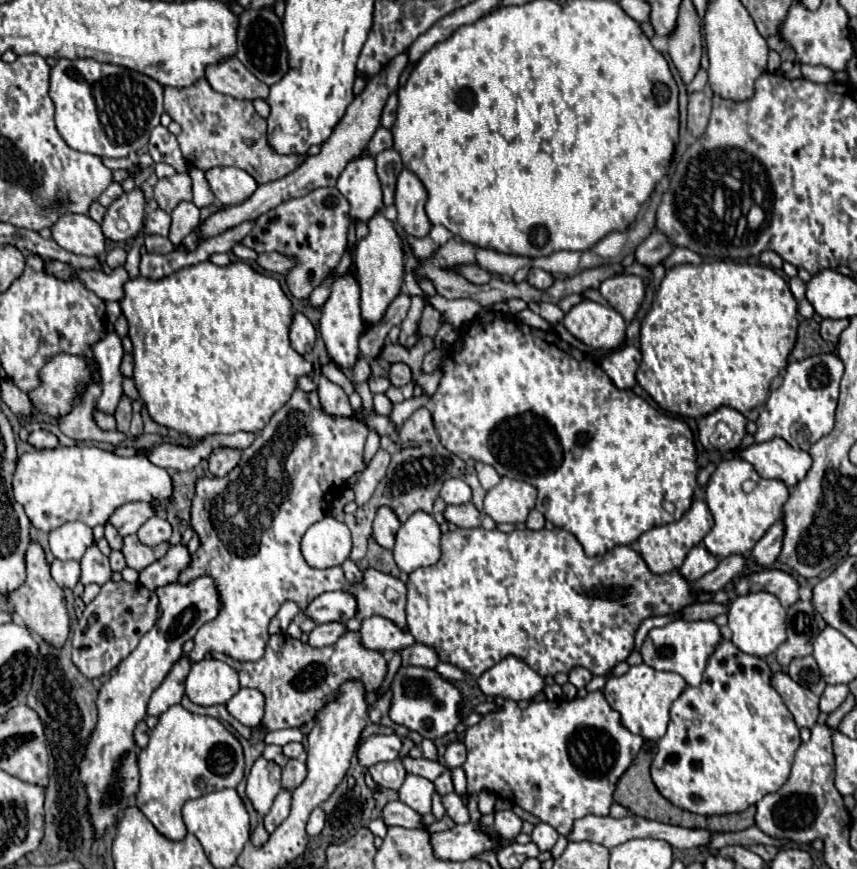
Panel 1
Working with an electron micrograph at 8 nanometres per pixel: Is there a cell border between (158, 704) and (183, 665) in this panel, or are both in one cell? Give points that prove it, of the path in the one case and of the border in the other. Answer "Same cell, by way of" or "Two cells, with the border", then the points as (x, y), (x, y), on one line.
Same cell, by way of (159, 702)

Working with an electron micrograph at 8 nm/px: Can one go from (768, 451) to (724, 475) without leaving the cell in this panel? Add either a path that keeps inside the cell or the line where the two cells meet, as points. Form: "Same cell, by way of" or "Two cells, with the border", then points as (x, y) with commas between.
Two cells, with the border (737, 457), (750, 462), (759, 473), (759, 476), (766, 479), (780, 480), (791, 490)

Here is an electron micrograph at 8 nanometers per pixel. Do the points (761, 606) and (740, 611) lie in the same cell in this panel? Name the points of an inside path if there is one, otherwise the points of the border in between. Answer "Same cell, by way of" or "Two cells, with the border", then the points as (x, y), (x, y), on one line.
Same cell, by way of (749, 628)

